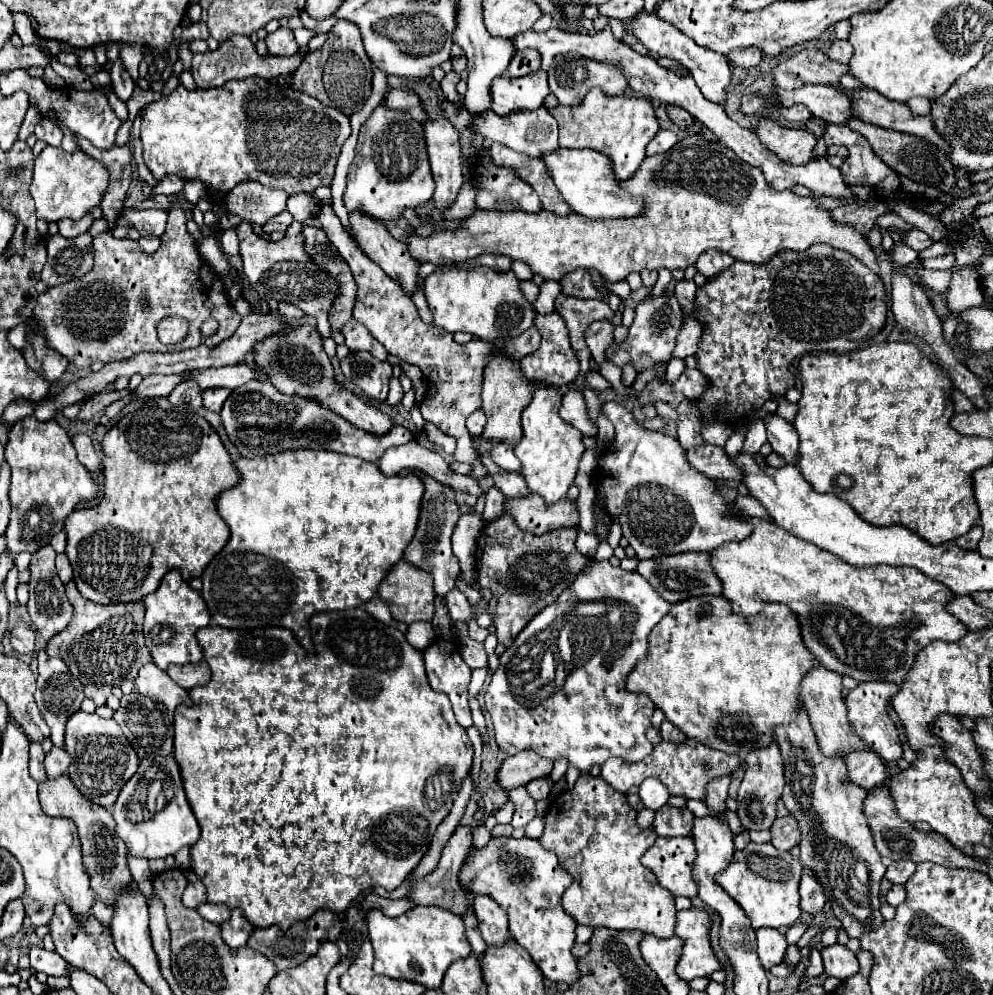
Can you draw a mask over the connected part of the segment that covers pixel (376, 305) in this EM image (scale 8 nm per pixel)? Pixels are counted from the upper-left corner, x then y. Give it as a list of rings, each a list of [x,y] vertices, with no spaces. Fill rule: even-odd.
[[[321,202],[317,220],[321,222],[323,232],[327,238],[335,244],[339,254],[347,260],[351,266],[353,278],[359,286],[357,302],[353,310],[353,318],[361,322],[371,336],[385,346],[389,354],[399,356],[401,360],[413,362],[421,368],[425,374],[429,388],[427,396],[421,402],[419,410],[425,420],[433,422],[441,432],[457,438],[457,454],[453,456],[457,462],[475,462],[475,456],[469,456],[471,452],[471,434],[465,428],[465,420],[469,414],[481,408],[481,382],[483,382],[483,366],[485,356],[489,352],[489,342],[483,340],[471,340],[467,344],[457,344],[453,340],[451,332],[443,332],[431,324],[425,324],[417,312],[417,306],[413,304],[411,296],[407,298],[407,292],[395,284],[373,260],[369,260],[359,246],[355,244],[349,230],[341,224],[337,214],[333,212],[333,206],[327,202]]]

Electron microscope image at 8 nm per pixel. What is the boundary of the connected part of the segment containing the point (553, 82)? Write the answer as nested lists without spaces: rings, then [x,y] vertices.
[[[569,54],[567,56],[557,56],[553,60],[553,64],[549,68],[549,88],[557,96],[559,104],[569,104],[569,106],[581,104],[581,100],[585,98],[585,94],[593,86],[599,86],[607,96],[623,96],[625,90],[627,90],[627,80],[617,68],[613,68],[609,64],[603,64],[603,62],[583,58],[579,54],[575,54],[575,58],[571,58]]]

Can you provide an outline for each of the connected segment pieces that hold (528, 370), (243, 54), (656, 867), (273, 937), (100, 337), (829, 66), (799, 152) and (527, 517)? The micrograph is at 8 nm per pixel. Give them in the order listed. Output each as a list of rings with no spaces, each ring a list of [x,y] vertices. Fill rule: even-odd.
[[[559,312],[535,314],[535,328],[541,334],[541,346],[539,346],[539,350],[535,350],[533,354],[527,354],[521,360],[521,368],[529,380],[561,390],[567,384],[571,384],[579,374],[579,360],[577,360],[575,350],[571,348],[571,338],[569,338],[569,330],[565,326],[565,320]]]
[[[231,36],[231,40],[225,40],[219,44],[219,48],[215,52],[207,50],[205,54],[195,54],[193,56],[193,76],[195,76],[195,82],[197,86],[201,88],[209,88],[209,86],[221,86],[225,84],[227,80],[239,80],[239,78],[251,78],[251,76],[259,76],[259,78],[265,78],[265,80],[271,80],[271,78],[277,78],[281,74],[287,74],[287,72],[295,72],[295,68],[299,68],[301,64],[301,56],[297,54],[297,60],[295,58],[279,58],[279,56],[259,56],[257,50],[255,50],[255,44],[249,40],[249,36]],[[201,62],[211,62],[215,64],[217,68],[217,74],[211,82],[205,82],[201,76],[199,76],[199,66]]]
[[[691,836],[657,838],[655,844],[641,856],[641,862],[653,870],[659,884],[673,896],[697,896],[697,886],[691,878],[695,846]]]
[[[319,910],[309,920],[293,924],[289,930],[279,930],[277,926],[269,926],[265,930],[251,932],[247,946],[261,952],[263,956],[267,956],[279,970],[289,970],[289,968],[295,968],[297,964],[305,962],[307,958],[311,958],[319,950],[323,940],[327,940],[327,938],[337,940],[339,934],[341,934],[341,922],[339,922],[337,914],[327,912],[327,910]]]
[[[177,192],[175,202],[169,208],[169,220],[167,220],[167,224],[171,224],[171,228],[165,230],[165,234],[161,238],[161,246],[155,254],[145,254],[139,248],[139,242],[135,242],[135,240],[121,240],[121,238],[115,238],[111,232],[97,234],[93,238],[93,250],[95,250],[93,270],[87,276],[81,276],[79,280],[71,280],[67,284],[57,284],[55,288],[49,288],[45,294],[41,294],[37,312],[23,324],[17,324],[15,328],[7,330],[7,340],[11,342],[11,346],[19,352],[25,352],[25,346],[29,344],[31,334],[37,332],[45,338],[47,346],[51,350],[55,350],[57,354],[65,356],[69,360],[69,364],[73,364],[75,368],[87,368],[95,360],[109,364],[113,360],[131,358],[135,352],[187,350],[187,348],[197,348],[201,342],[205,346],[213,348],[219,342],[223,342],[225,338],[229,338],[237,330],[241,316],[237,316],[233,312],[231,304],[223,296],[225,286],[223,286],[221,276],[217,278],[215,272],[205,262],[201,262],[201,256],[197,254],[197,248],[195,248],[195,240],[187,230],[183,202],[185,202],[185,194]],[[167,316],[179,316],[189,322],[189,332],[187,332],[185,340],[179,344],[173,344],[173,346],[165,346],[157,338],[157,324],[159,324],[159,320],[163,320]],[[209,318],[215,318],[219,328],[211,336],[203,336],[201,324]]]
[[[801,50],[779,62],[773,70],[773,82],[781,88],[799,88],[803,82],[837,84],[843,76],[845,64],[833,62],[819,50]]]
[[[759,120],[757,136],[759,136],[759,140],[763,140],[763,144],[771,152],[775,152],[779,156],[779,160],[783,160],[787,164],[807,164],[807,160],[813,158],[811,150],[815,146],[815,136],[811,132],[807,132],[805,128],[783,128],[773,120]]]
[[[529,494],[523,498],[507,498],[503,502],[505,512],[511,512],[515,524],[531,534],[545,534],[561,526],[575,526],[579,522],[579,514],[575,502],[561,500],[553,506],[545,506],[543,498],[537,494]]]

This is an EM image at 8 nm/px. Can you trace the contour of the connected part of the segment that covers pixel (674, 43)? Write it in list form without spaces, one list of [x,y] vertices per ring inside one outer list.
[[[645,10],[639,12],[631,22],[623,22],[623,28],[627,32],[635,34],[647,50],[683,64],[691,72],[691,76],[695,78],[701,94],[707,100],[713,100],[717,104],[725,102],[725,96],[727,96],[727,90],[729,90],[727,86],[729,86],[729,80],[731,80],[731,68],[729,68],[729,62],[723,54],[719,54],[715,50],[707,50],[707,48],[695,44],[683,32],[677,32],[677,28],[673,24],[667,24],[661,18],[657,18],[657,14],[651,14],[651,12],[645,12]]]

